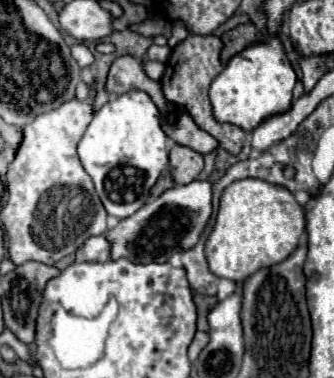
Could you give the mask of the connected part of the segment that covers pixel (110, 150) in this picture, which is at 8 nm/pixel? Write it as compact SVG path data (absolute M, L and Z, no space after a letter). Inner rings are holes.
M133 89L129 93L123 93L113 97L111 101L107 101L99 111L95 111L93 121L89 123L85 135L79 141L77 147L79 159L83 169L89 173L89 177L95 183L95 191L99 193L99 199L103 201L105 209L109 215L113 217L129 217L131 213L135 213L149 197L149 189L153 187L153 183L157 181L157 177L161 175L165 163L167 163L167 135L161 129L161 121L159 121L159 109L153 103L153 99L139 89ZM123 165L133 165L137 169L143 171L145 175L145 197L139 197L131 203L113 203L109 197L105 197L103 191L103 179L107 177L107 173L113 167L123 167Z

